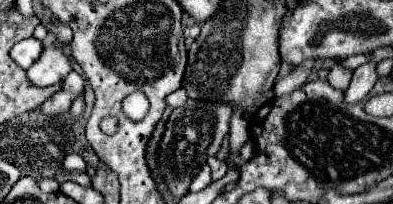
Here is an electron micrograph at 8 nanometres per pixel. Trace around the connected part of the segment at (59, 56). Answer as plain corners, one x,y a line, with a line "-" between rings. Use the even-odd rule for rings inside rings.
59,45
43,49
41,57
27,69
27,79
35,87
49,87
63,81
71,71
69,59

